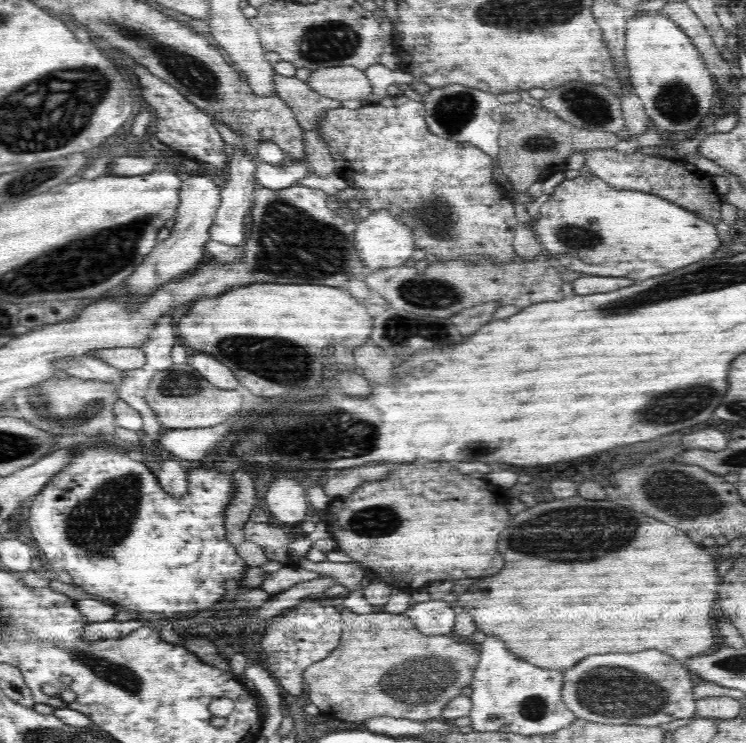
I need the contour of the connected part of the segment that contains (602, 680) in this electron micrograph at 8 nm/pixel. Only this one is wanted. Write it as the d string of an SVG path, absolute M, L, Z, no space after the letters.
M642 650L642 652L614 652L614 654L594 654L578 666L564 671L564 688L562 701L578 719L584 719L598 724L635 726L660 726L680 718L694 719L696 700L693 698L694 683L690 679L692 674L684 668L682 662L670 658L658 650Z

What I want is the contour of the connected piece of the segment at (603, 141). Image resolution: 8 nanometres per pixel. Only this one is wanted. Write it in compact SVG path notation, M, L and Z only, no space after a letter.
M523 101L502 103L499 106L502 126L499 138L499 153L496 158L503 175L514 191L524 193L536 182L543 182L555 172L565 171L566 160L584 150L612 149L618 144L616 133L581 129L545 109L541 104L530 105Z

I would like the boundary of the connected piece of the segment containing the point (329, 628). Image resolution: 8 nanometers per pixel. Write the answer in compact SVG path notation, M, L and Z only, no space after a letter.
M304 599L293 607L283 608L283 611L286 609L287 611L283 615L278 613L276 616L268 619L265 635L260 642L255 645L257 656L255 664L264 664L264 666L268 668L268 673L276 677L278 685L282 686L288 694L294 697L299 697L303 694L304 686L306 686L303 673L311 665L326 658L326 656L338 646L343 631L343 620L341 612L338 612L336 607L323 606L320 605L318 601L310 601L310 599Z

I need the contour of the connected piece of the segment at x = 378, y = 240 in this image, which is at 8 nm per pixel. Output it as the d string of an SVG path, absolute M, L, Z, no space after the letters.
M388 211L371 213L368 218L358 222L354 233L354 245L361 262L370 271L402 266L406 260L412 257L416 250L413 232L406 225L396 222Z

